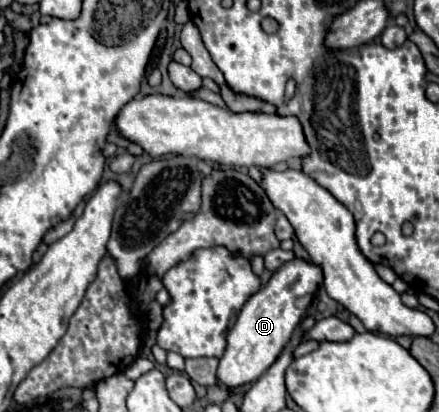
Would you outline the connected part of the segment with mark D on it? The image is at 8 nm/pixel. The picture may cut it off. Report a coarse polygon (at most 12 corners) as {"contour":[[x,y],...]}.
{"contour":[[283,263],[241,309],[217,377],[261,377],[323,283],[319,265]]}

